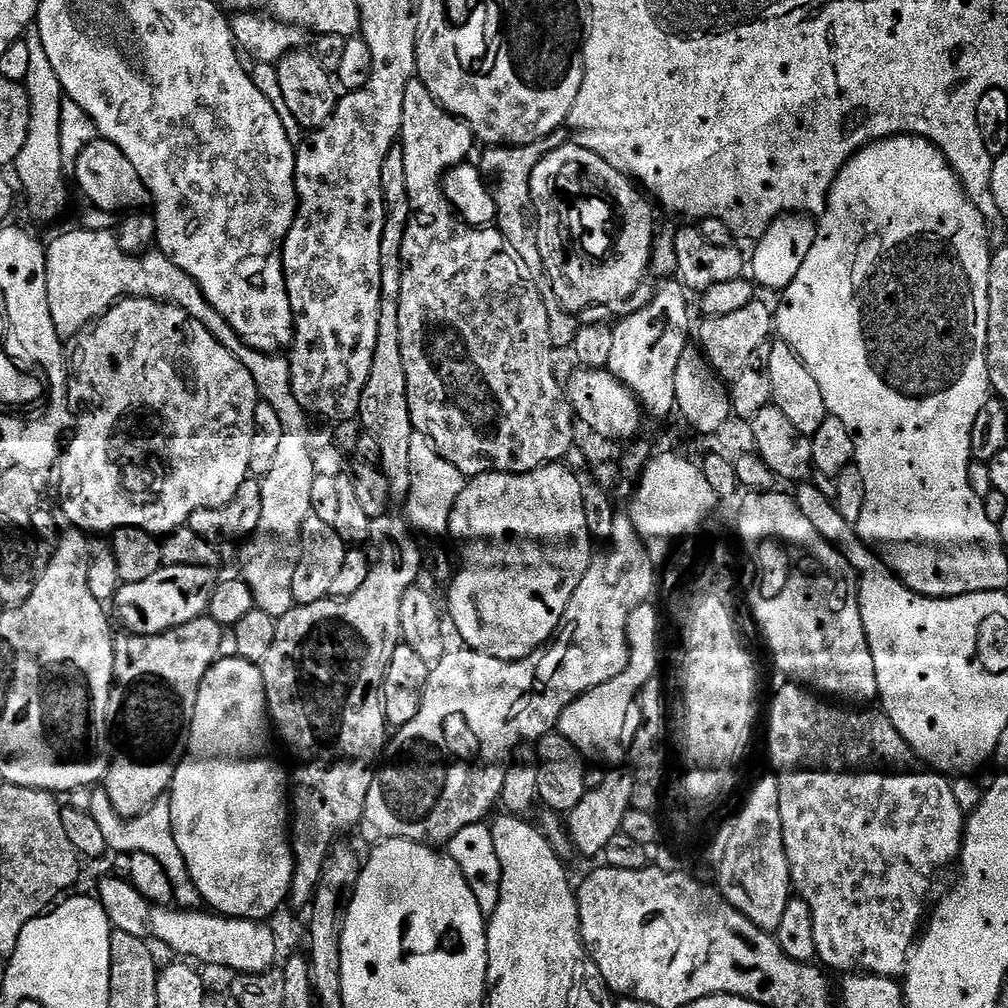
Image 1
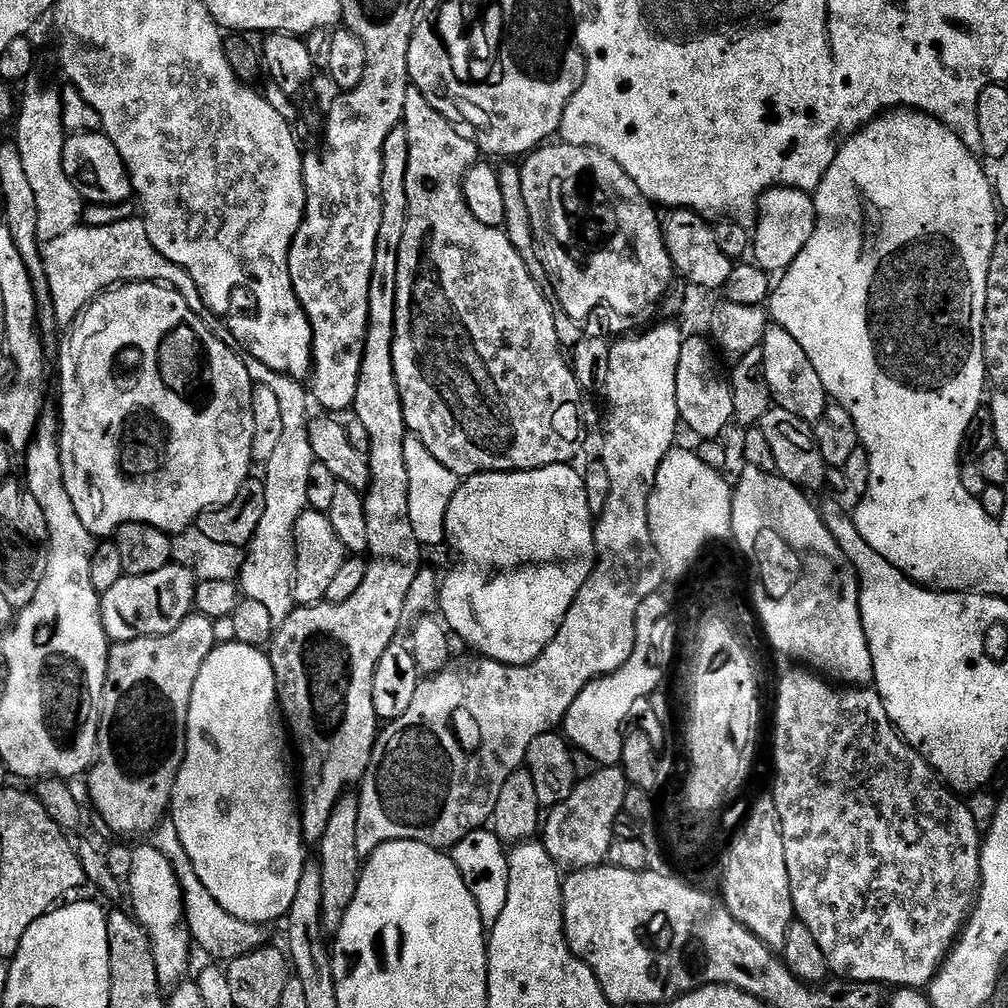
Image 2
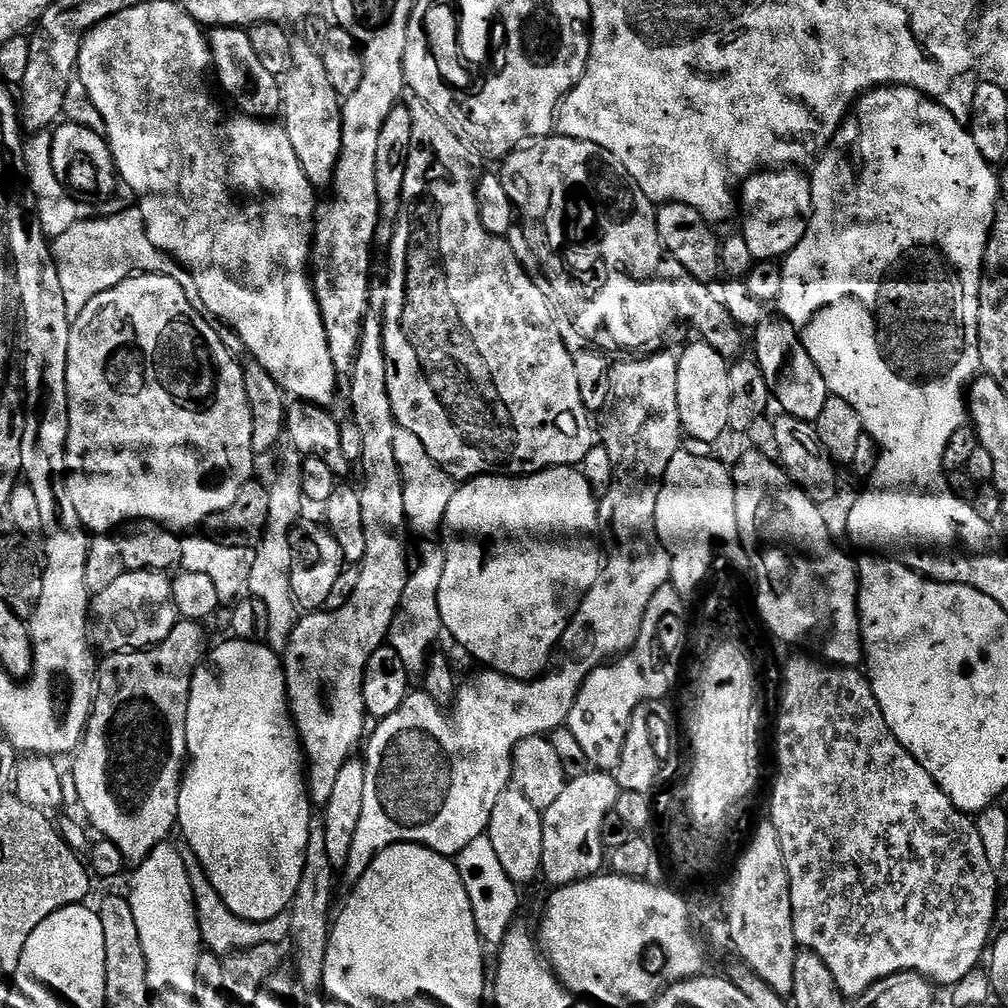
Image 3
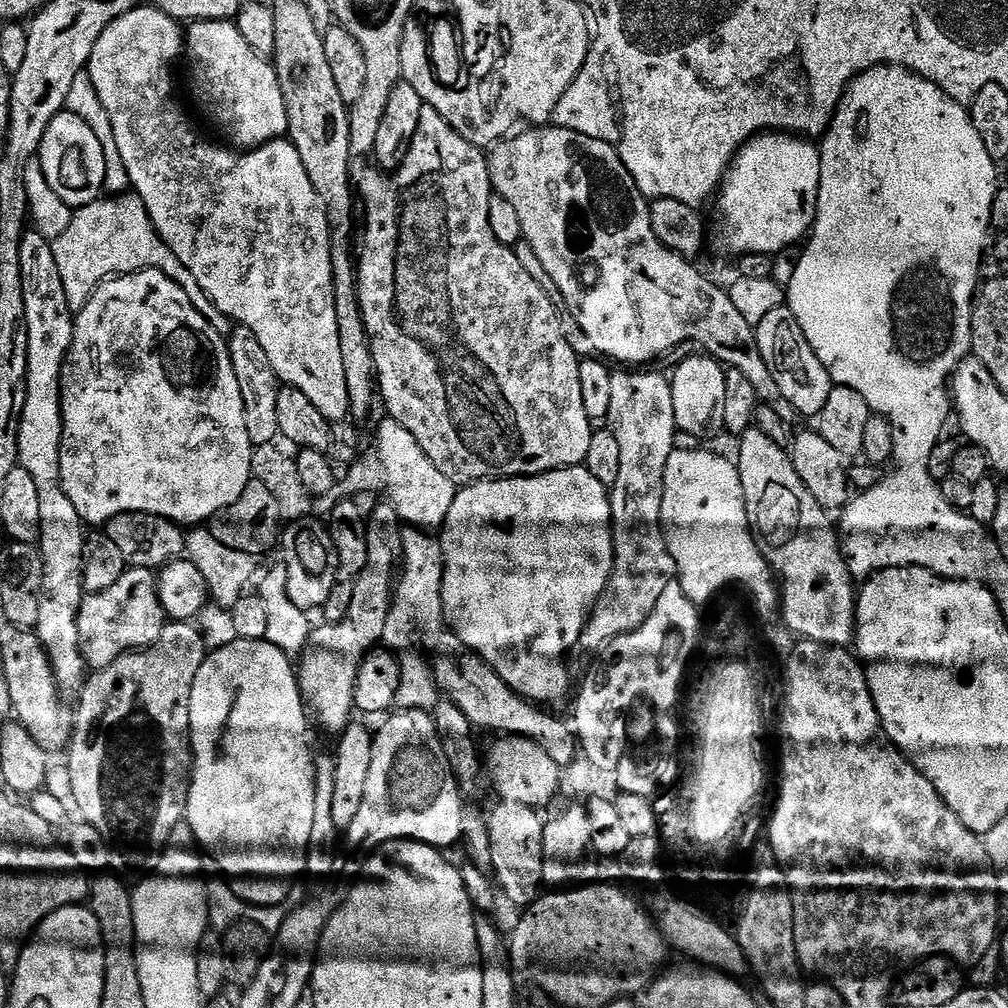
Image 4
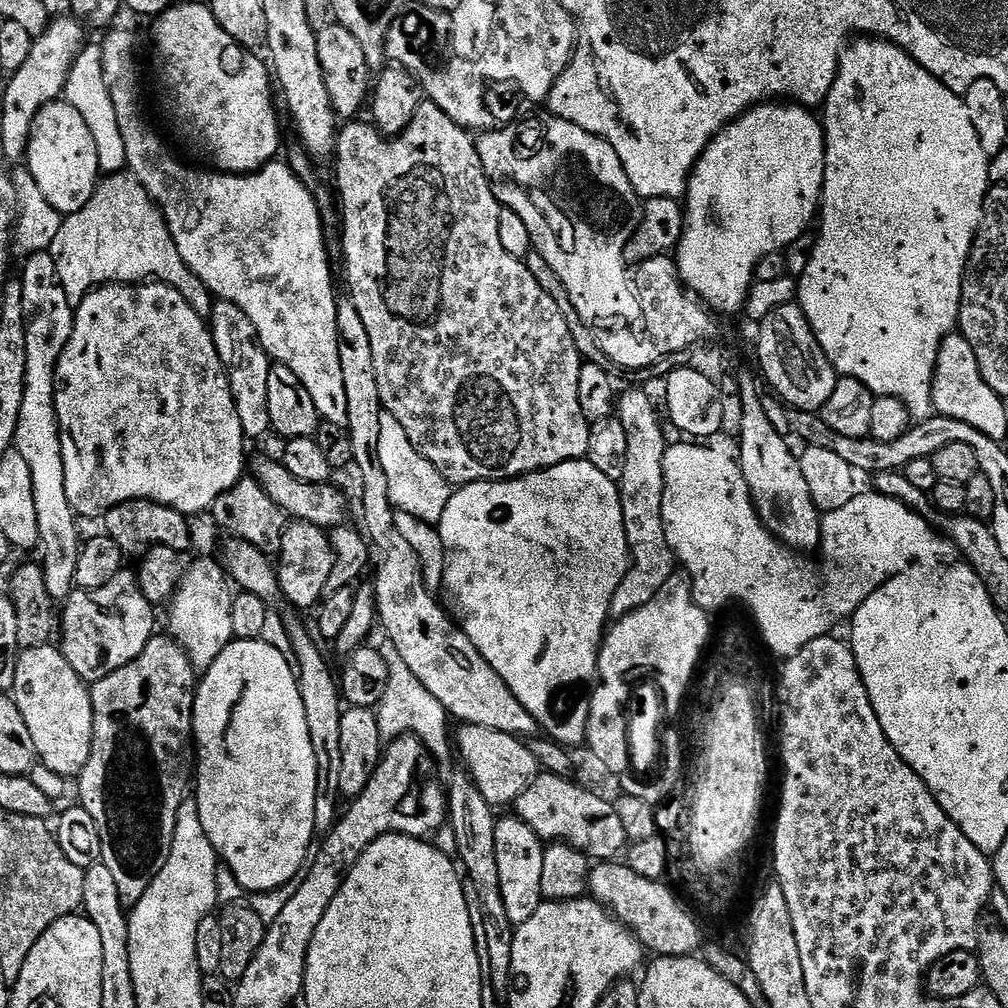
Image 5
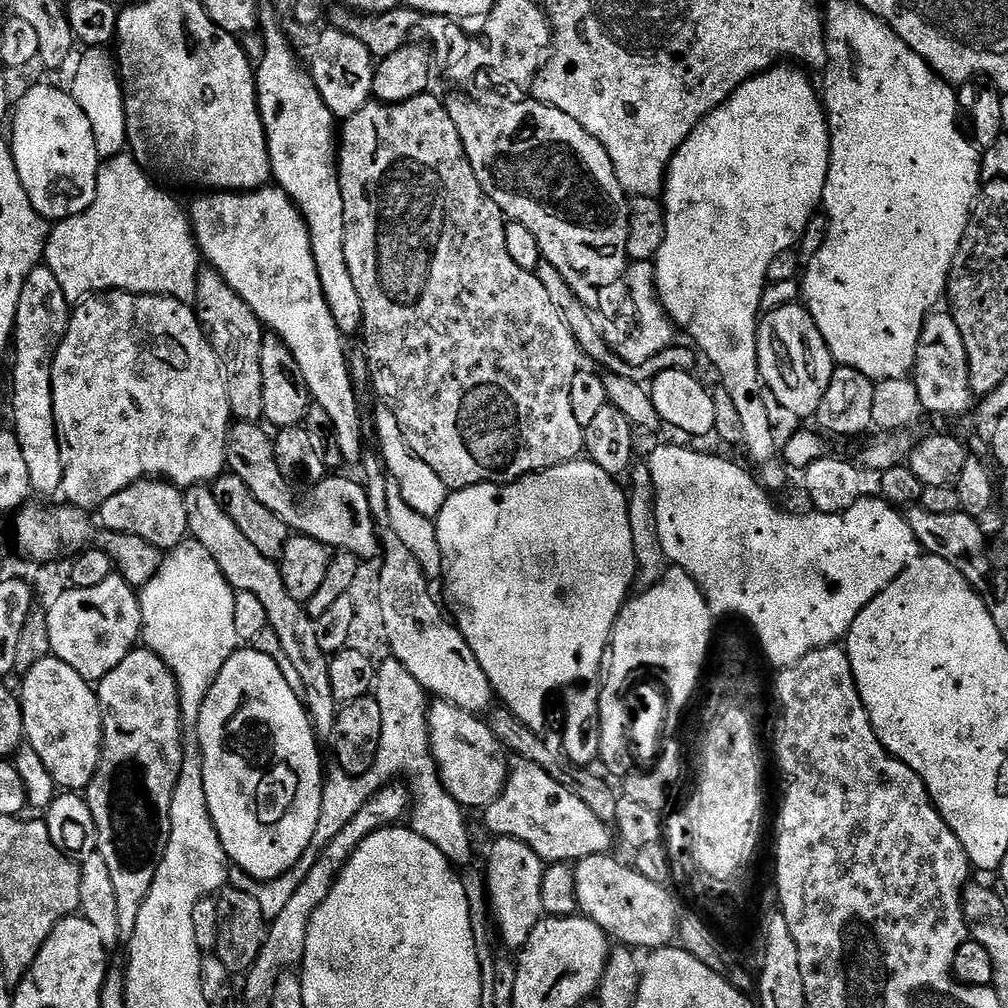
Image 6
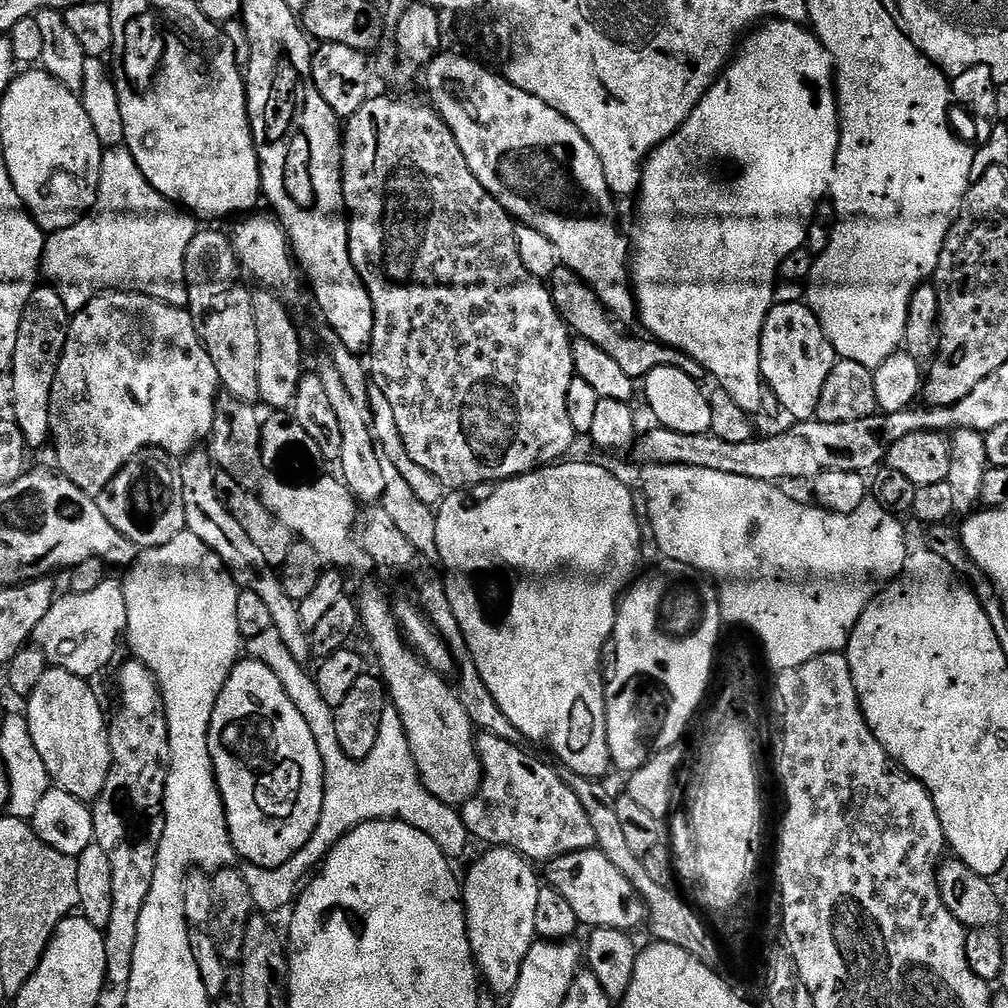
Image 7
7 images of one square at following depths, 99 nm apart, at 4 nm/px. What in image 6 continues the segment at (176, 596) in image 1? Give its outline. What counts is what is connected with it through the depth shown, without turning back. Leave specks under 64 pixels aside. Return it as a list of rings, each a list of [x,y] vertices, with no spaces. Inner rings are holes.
[[[118,574],[108,576],[98,586],[80,589],[72,587],[66,590],[54,606],[46,609],[48,625],[50,626],[50,646],[52,655],[58,657],[66,666],[74,666],[78,674],[89,682],[99,682],[126,654],[130,654],[133,648],[141,643],[144,627],[142,626],[142,610],[137,589],[132,588]]]

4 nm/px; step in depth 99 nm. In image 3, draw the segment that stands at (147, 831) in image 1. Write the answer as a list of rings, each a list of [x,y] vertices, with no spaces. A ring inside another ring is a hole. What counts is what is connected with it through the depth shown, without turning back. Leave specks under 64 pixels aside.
[[[185,855],[186,870],[190,874],[190,886],[194,890],[194,902],[198,914],[198,926],[200,927],[200,939],[205,949],[211,950],[217,956],[223,958],[230,952],[237,952],[240,948],[249,948],[258,944],[279,944],[283,945],[292,935],[292,923],[290,922],[290,911],[278,914],[266,922],[250,922],[238,918],[222,902],[218,890],[208,881],[204,868],[194,855]]]

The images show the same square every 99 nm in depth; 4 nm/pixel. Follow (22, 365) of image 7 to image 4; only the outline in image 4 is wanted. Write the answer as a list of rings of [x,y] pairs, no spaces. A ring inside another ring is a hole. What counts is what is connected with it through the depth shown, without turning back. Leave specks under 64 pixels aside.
[[[35,230],[25,231],[22,238],[22,291],[26,297],[26,326],[30,334],[30,362],[28,363],[28,385],[26,386],[26,406],[22,410],[22,418],[20,419],[20,429],[18,430],[18,450],[20,451],[20,458],[18,461],[19,467],[26,470],[26,474],[30,474],[30,478],[34,478],[34,486],[38,486],[38,503],[42,510],[42,518],[40,519],[40,538],[38,547],[42,558],[44,559],[44,593],[40,599],[40,609],[38,610],[38,622],[34,629],[37,636],[40,637],[40,642],[44,649],[48,652],[48,657],[52,663],[52,669],[56,675],[56,685],[59,686],[61,693],[72,694],[79,693],[80,689],[84,687],[86,679],[86,665],[84,662],[84,655],[80,653],[80,643],[78,642],[78,614],[80,607],[85,598],[85,590],[83,588],[83,550],[84,541],[86,539],[86,528],[80,519],[78,510],[74,510],[74,502],[70,502],[70,498],[66,498],[64,488],[60,484],[60,443],[62,442],[62,406],[60,405],[60,375],[62,374],[62,366],[64,365],[64,356],[70,350],[72,345],[72,326],[74,323],[74,313],[70,310],[70,306],[66,302],[66,290],[62,287],[62,277],[58,275],[58,262],[54,262],[54,250],[52,249],[52,241],[44,236],[42,233]]]

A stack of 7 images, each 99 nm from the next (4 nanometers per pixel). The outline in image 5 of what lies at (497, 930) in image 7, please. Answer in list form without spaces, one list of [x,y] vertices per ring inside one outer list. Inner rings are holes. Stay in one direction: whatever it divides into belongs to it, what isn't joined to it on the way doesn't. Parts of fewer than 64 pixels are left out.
[[[508,814],[508,817],[497,819],[494,830],[494,846],[498,850],[498,879],[502,882],[502,902],[506,902],[506,914],[510,914],[510,922],[513,926],[526,922],[534,910],[544,900],[542,894],[542,858],[546,847],[545,841],[540,839],[526,822],[522,822],[515,814]]]

